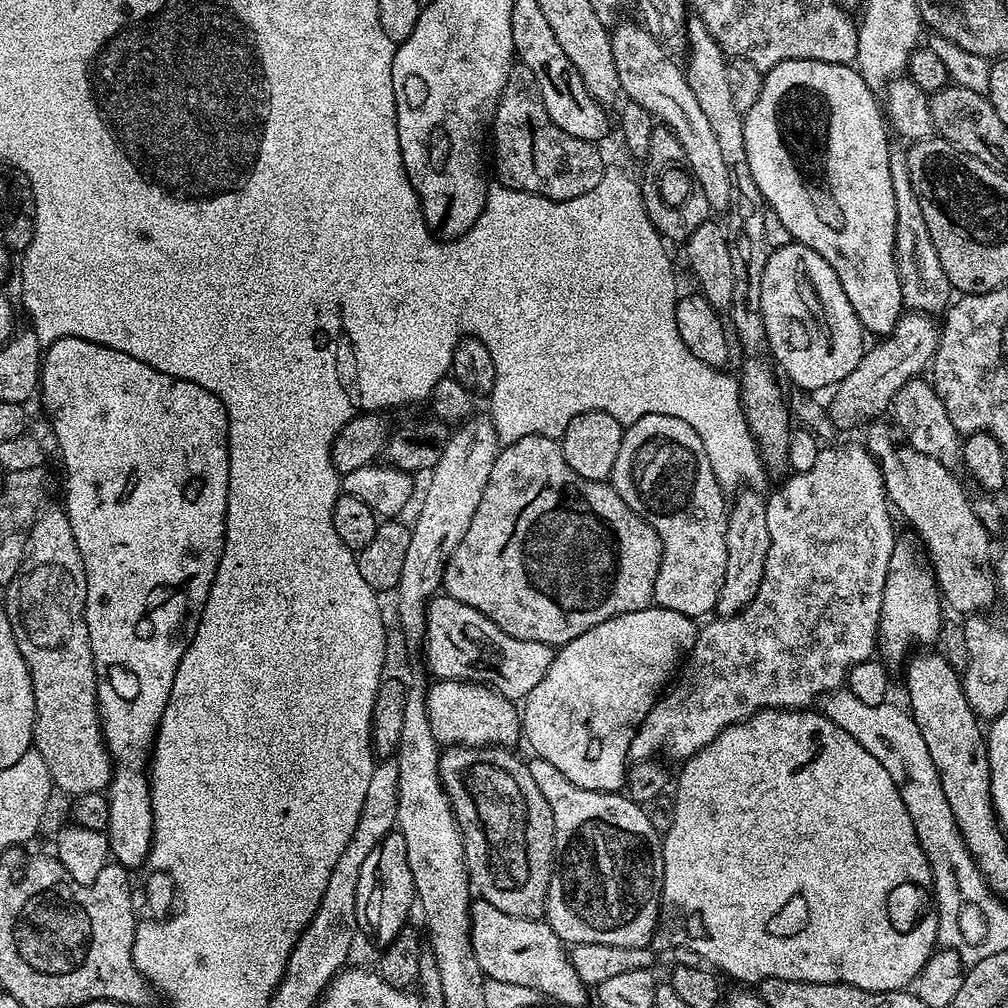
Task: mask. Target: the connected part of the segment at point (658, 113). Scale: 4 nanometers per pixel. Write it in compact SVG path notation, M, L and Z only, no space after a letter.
M635 23L620 24L617 28L613 27L610 32L612 49L614 50L614 66L618 70L618 82L620 83L621 93L629 101L645 107L649 114L659 121L663 127L669 128L676 135L682 150L686 154L688 168L694 174L698 186L702 186L702 194L706 194L706 202L709 209L713 213L727 213L730 206L730 177L726 170L726 162L722 159L718 141L716 141L714 130L710 127L710 122L706 118L706 113L702 110L702 106L698 106L698 98L694 94L694 90L690 90L685 69L681 65L679 68L667 56L669 53L666 51L665 45L657 37L650 35L643 23Z

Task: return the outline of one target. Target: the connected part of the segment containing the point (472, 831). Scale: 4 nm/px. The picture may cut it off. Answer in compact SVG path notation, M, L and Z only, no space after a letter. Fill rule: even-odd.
M445 747L440 754L440 781L460 827L468 882L475 895L502 910L502 914L538 920L548 907L548 887L557 859L554 810L542 798L527 763L514 752L507 747Z

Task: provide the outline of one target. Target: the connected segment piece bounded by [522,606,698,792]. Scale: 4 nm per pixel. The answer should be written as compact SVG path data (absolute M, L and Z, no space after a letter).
M649 606L642 610L634 610L630 614L610 618L606 622L586 630L586 634L574 638L569 644L563 645L557 651L550 670L546 670L546 678L542 678L542 682L538 682L538 686L534 686L534 690L530 690L530 694L524 697L522 701L522 736L525 741L528 739L529 746L533 748L531 751L535 755L546 758L546 762L552 763L557 770L562 770L562 774L566 774L566 778L570 778L570 782L574 782L574 786L582 786L582 790L620 792L626 784L630 767L628 751L636 729L640 727L641 722L646 718L646 714L656 705L658 697L665 691L664 683L668 679L670 679L669 681L673 679L674 673L681 667L682 661L692 651L697 631L698 624L693 617L678 614L678 610L666 610L659 606Z

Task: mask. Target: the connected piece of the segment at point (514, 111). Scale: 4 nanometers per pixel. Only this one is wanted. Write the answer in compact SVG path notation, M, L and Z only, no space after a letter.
M513 63L510 74L506 78L506 86L502 86L502 94L498 98L496 114L490 125L490 136L496 139L496 176L495 179L508 188L519 192L533 192L535 196L544 196L548 200L569 200L579 196L587 196L598 182L604 180L606 165L604 156L591 140L574 138L566 134L550 118L546 110L546 102L542 102L542 90L538 86L538 78L534 78L534 70L530 66Z

